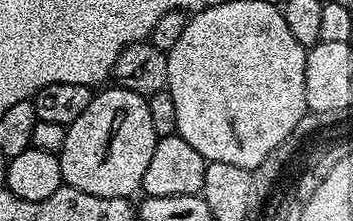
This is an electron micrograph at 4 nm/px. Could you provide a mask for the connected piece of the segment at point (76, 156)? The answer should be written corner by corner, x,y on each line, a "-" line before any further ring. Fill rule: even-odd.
112,89
94,93
91,104
87,104
79,120
67,127
67,140
63,140
59,155
61,180
64,185
79,188
79,192
91,192
91,196
129,198
141,190
143,172
147,172
147,164
151,160
151,152
155,152
158,137
151,124
151,108
146,95
136,94
133,90

